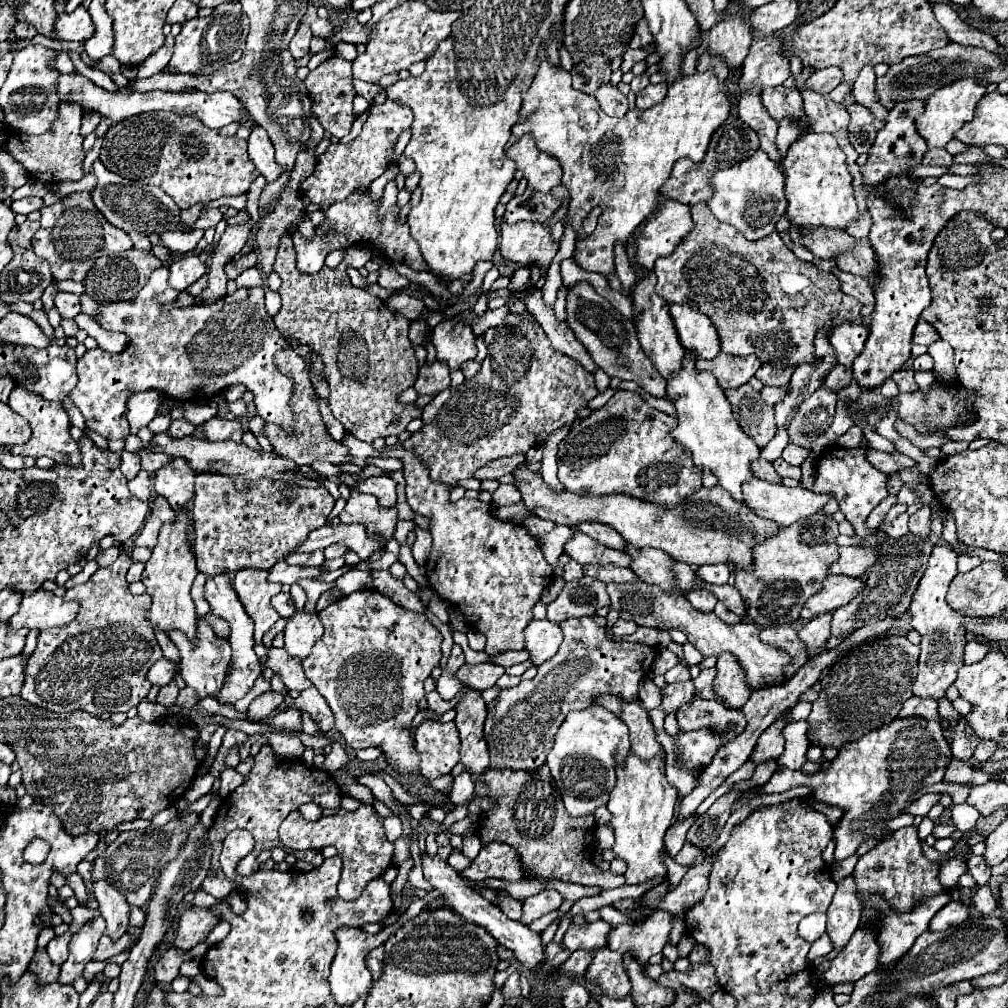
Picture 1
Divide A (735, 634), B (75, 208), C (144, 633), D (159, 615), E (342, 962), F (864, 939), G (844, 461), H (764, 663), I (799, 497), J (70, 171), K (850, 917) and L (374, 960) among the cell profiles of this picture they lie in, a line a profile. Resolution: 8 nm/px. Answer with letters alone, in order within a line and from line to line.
A H
B
C
D
E
F
G
I
J
K
L

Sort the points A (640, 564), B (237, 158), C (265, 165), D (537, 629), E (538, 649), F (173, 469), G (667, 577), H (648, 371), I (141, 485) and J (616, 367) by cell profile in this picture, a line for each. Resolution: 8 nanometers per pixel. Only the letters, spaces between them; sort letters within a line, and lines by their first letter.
A G
B
C
D E
F
H J
I

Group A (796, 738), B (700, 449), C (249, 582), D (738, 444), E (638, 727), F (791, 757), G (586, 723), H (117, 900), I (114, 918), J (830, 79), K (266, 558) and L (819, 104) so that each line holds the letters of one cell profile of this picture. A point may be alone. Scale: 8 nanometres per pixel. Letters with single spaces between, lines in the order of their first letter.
A F
B D
C
E
G
H I
J
K
L

